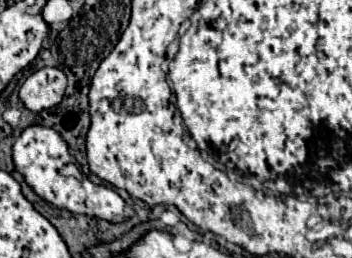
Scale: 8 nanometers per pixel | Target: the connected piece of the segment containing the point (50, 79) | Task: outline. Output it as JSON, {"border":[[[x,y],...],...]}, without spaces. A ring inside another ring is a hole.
{"border":[[[44,67],[32,73],[20,87],[20,101],[34,113],[58,105],[64,97],[68,79],[56,67]]]}

